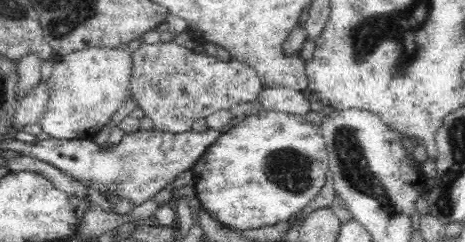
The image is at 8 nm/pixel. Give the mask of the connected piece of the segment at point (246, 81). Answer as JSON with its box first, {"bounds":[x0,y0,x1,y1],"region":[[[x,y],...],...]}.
{"bounds":[129,41,262,134],"region":[[[158,41],[153,44],[143,42],[132,55],[130,65],[129,101],[134,102],[134,107],[139,107],[144,117],[150,117],[154,122],[153,127],[161,132],[181,134],[192,129],[198,120],[206,120],[209,115],[222,111],[229,111],[239,103],[249,103],[257,99],[262,91],[262,80],[257,71],[250,65],[233,58],[222,61],[206,53],[196,54],[193,50],[184,48],[175,42]]]}

